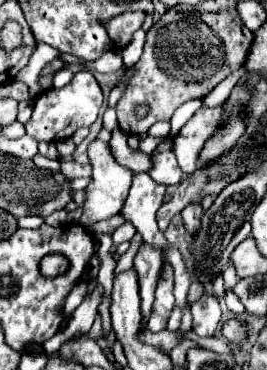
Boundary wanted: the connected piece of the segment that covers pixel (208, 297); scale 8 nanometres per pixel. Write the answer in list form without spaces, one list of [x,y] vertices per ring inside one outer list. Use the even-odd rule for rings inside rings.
[[[204,292],[202,298],[194,302],[190,308],[192,308],[192,320],[194,320],[192,330],[198,336],[214,336],[222,316],[218,298],[212,292]]]

